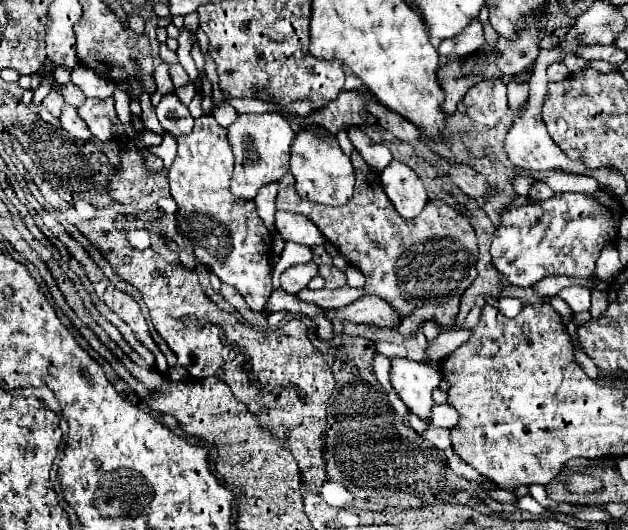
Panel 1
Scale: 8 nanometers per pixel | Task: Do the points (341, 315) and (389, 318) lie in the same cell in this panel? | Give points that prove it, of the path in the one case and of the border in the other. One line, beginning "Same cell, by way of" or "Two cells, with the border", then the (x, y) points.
Same cell, by way of (385, 314)

